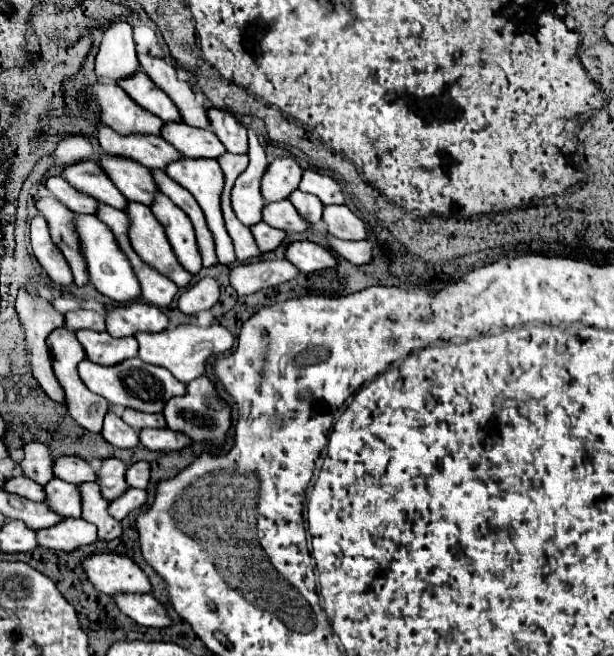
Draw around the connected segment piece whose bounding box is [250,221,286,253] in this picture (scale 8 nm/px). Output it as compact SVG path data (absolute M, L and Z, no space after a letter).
M264 221L252 225L250 231L252 231L252 235L254 235L254 239L256 239L256 245L258 245L258 249L260 249L262 253L276 249L276 247L282 243L284 235L286 235L286 233L280 231L280 229L268 227L268 223L264 223Z

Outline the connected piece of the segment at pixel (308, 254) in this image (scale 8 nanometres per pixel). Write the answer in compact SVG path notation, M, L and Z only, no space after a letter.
M292 241L286 247L286 259L298 267L302 273L314 273L320 269L328 269L336 265L334 255L322 245L312 241Z

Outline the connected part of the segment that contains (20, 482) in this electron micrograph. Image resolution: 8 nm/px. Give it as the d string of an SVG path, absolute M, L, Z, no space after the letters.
M24 475L14 477L14 479L8 479L2 489L4 489L4 491L12 491L14 495L26 497L26 499L30 499L30 501L44 501L42 485L34 483L32 479L26 479Z

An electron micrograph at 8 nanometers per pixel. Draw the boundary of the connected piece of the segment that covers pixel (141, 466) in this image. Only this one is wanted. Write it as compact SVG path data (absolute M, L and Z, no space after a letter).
M138 461L132 463L126 471L126 483L128 487L138 487L138 489L146 489L148 487L148 477L150 477L150 465L146 461Z

